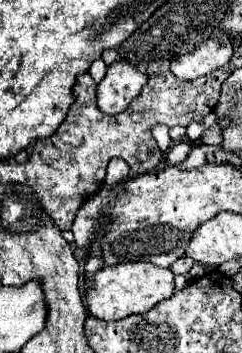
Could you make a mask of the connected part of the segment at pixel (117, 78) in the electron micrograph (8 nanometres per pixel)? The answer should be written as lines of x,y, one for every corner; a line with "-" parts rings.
125,59
107,69
105,79
97,85
97,107
105,115
123,113
141,93
147,75
139,73

